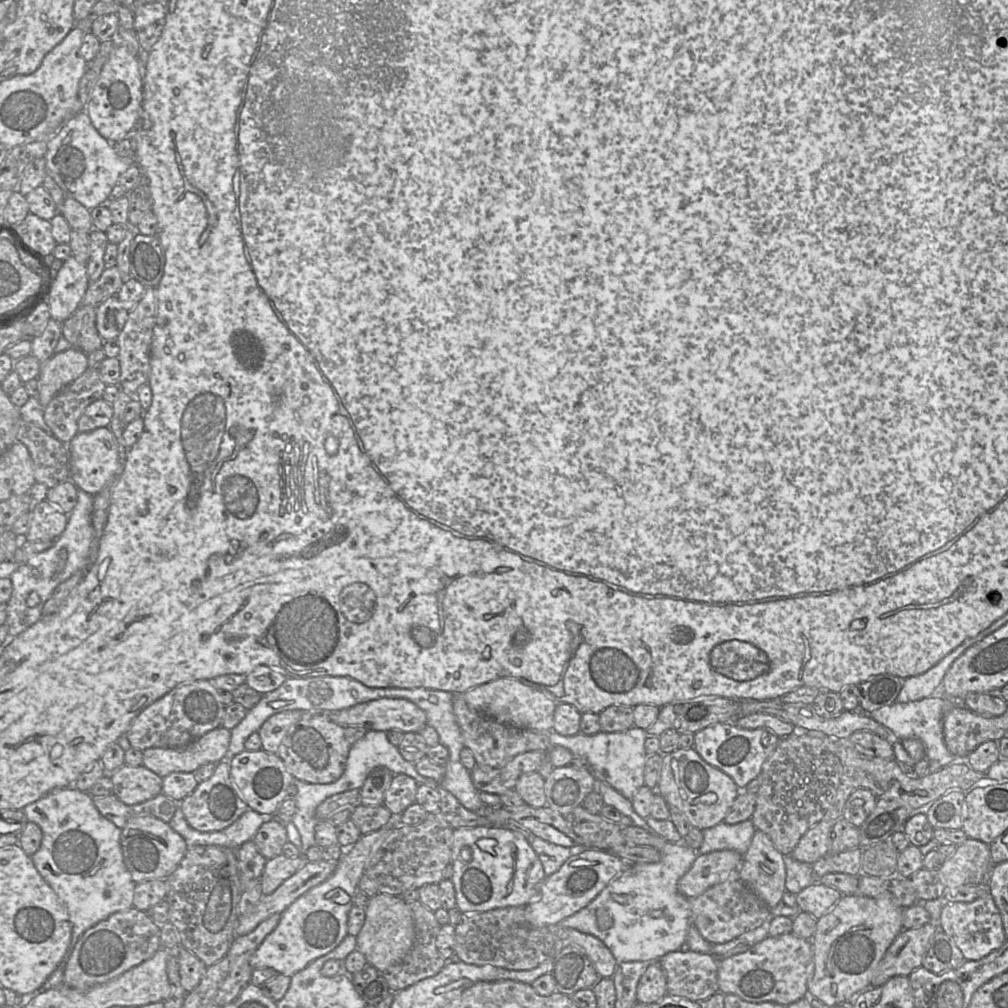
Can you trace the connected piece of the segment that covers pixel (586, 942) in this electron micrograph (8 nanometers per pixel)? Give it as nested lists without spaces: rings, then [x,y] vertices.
[[[573,928],[568,930],[566,945],[581,947],[593,964],[600,978],[611,978],[617,969],[617,961],[611,951],[596,937],[581,933]]]

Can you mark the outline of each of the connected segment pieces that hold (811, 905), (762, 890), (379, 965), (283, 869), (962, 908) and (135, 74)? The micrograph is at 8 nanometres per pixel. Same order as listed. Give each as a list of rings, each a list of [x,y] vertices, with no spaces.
[[[813,882],[796,895],[797,905],[815,919],[821,918],[840,900],[842,894],[831,886]]]
[[[756,829],[743,856],[740,876],[769,909],[774,909],[782,900],[786,891],[784,855],[761,830]]]
[[[377,893],[370,897],[365,907],[365,921],[356,936],[357,950],[366,958],[367,964],[384,972],[399,964],[413,947],[415,925],[412,911],[401,896]]]
[[[284,854],[268,859],[260,877],[263,895],[274,892],[286,879],[295,874],[307,861],[303,856],[287,857]]]
[[[991,895],[972,902],[945,903],[940,914],[939,928],[954,941],[965,960],[982,959],[1007,940],[1000,911]]]
[[[116,40],[116,46],[93,87],[86,113],[100,135],[114,143],[132,137],[136,122],[142,115],[142,103],[143,62],[125,44]]]

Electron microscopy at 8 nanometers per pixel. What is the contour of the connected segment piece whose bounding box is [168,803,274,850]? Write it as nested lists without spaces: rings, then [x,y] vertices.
[[[179,806],[168,825],[181,835],[187,846],[215,845],[237,850],[242,844],[254,838],[261,825],[274,815],[265,815],[248,809],[233,824],[220,831],[200,832],[190,827]]]

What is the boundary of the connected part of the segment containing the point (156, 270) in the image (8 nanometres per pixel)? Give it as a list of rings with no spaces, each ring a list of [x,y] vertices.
[[[136,233],[129,253],[130,277],[146,288],[156,288],[162,279],[165,256],[156,235]]]

